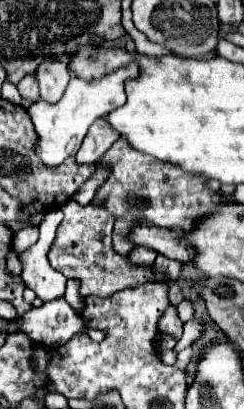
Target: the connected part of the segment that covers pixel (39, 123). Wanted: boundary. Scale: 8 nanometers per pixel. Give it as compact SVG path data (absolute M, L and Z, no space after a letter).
M132 62L132 64L116 70L110 76L104 76L102 80L96 80L96 82L84 82L84 80L72 78L66 92L64 92L64 96L56 104L48 104L44 100L34 102L28 108L28 114L30 114L34 130L38 134L34 150L36 150L36 156L44 162L44 166L56 168L68 156L74 156L76 150L80 148L82 138L86 136L90 124L96 118L106 116L108 112L112 112L114 108L118 108L118 106L122 106L126 102L124 82L126 82L126 78L134 78L136 74L138 74L136 62Z

